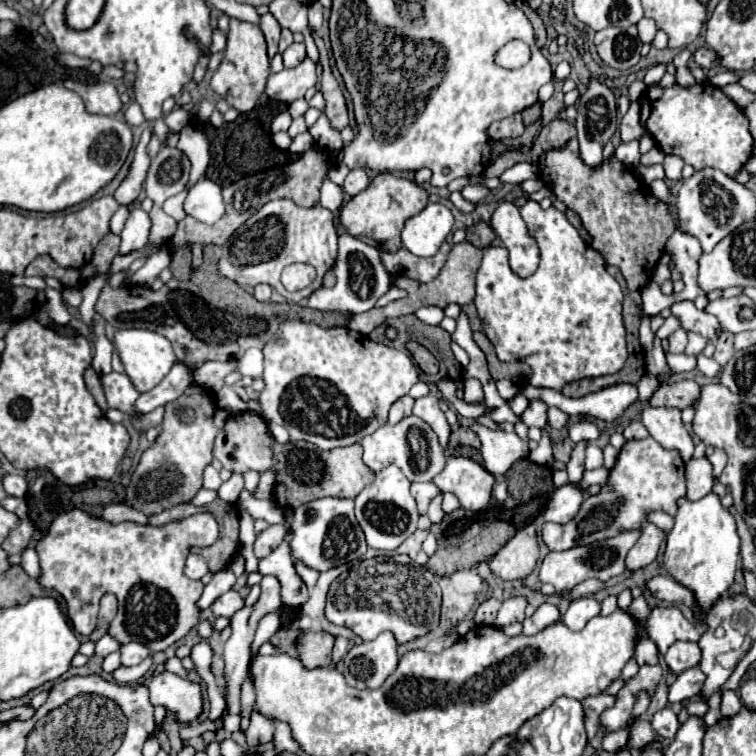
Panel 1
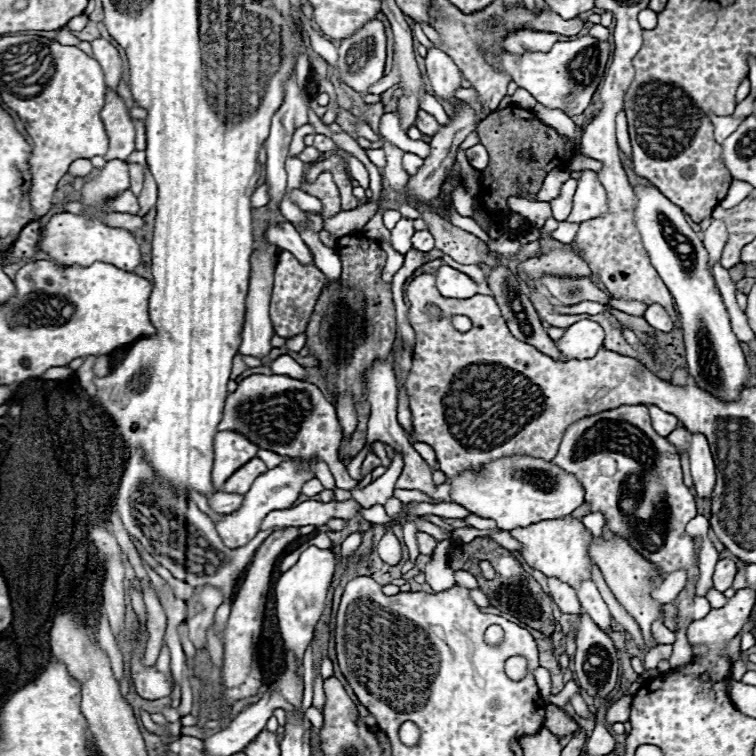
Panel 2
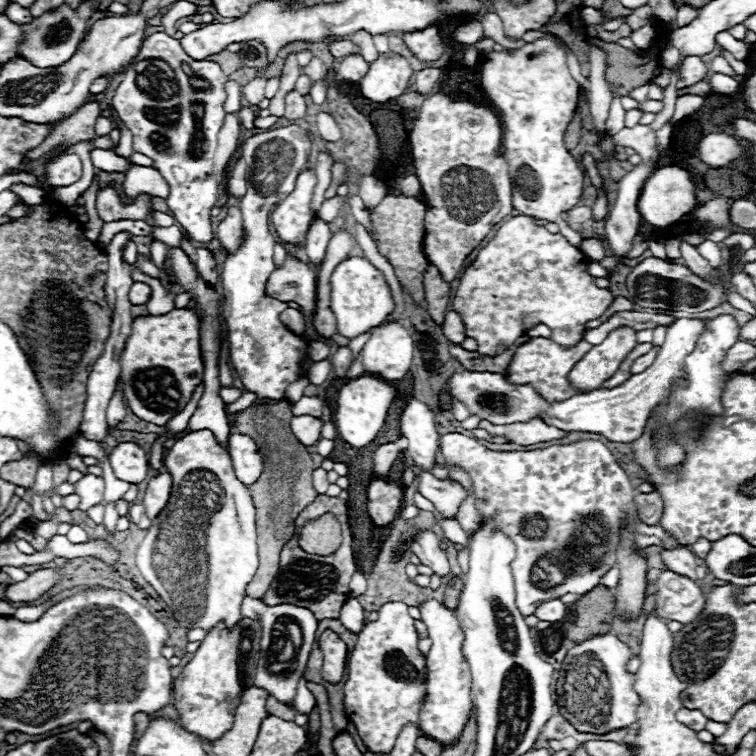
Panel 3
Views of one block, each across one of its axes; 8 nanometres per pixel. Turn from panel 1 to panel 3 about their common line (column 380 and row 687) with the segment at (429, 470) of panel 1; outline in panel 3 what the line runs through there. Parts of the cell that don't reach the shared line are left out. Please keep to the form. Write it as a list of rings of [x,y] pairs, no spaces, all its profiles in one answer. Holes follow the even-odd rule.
[[[426,600],[420,604],[422,622],[428,628],[432,648],[426,656],[428,680],[426,680],[426,700],[420,706],[420,732],[440,744],[454,744],[468,724],[472,712],[470,700],[470,670],[462,654],[464,632],[458,626],[456,616],[436,600]]]

